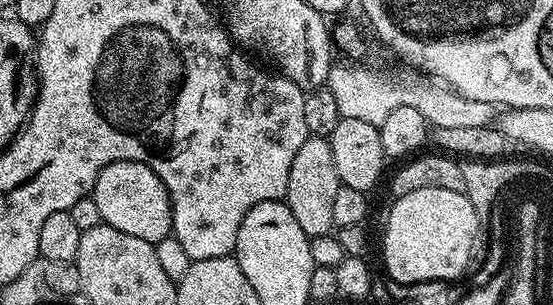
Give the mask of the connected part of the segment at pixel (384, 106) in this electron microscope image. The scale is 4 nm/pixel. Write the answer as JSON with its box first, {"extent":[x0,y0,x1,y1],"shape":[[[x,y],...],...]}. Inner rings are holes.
{"extent":[327,63,496,129],"shape":[[[363,63],[332,64],[331,73],[327,76],[327,85],[331,89],[331,97],[335,100],[336,114],[349,119],[361,119],[364,123],[379,126],[385,123],[389,111],[396,107],[413,107],[425,115],[428,126],[435,129],[449,127],[485,127],[496,120],[496,106],[481,103],[481,99],[465,99],[461,94],[446,87],[421,85],[411,81],[394,81],[375,69],[366,69]]]}

